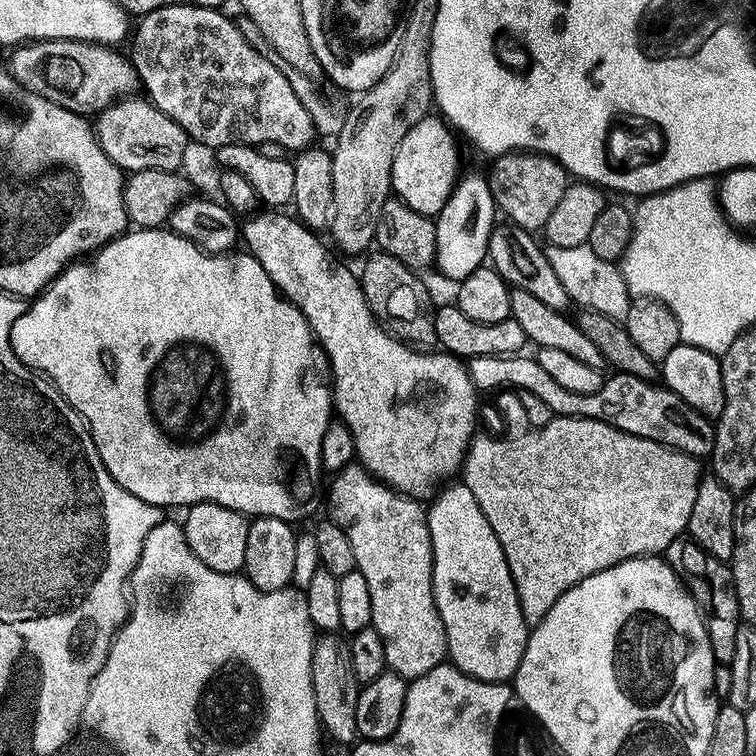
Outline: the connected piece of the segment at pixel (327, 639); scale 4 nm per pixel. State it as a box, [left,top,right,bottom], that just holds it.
[312,634,362,745]

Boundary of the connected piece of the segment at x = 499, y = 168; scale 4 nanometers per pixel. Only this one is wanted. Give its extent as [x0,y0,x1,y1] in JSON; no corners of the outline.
[487,154,570,234]

